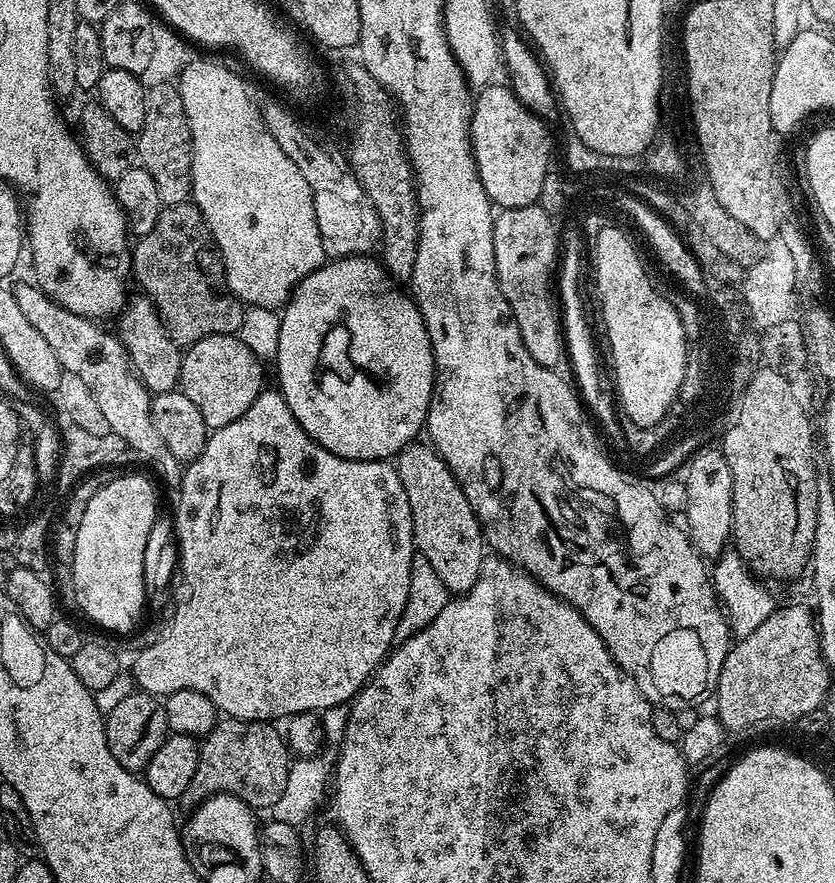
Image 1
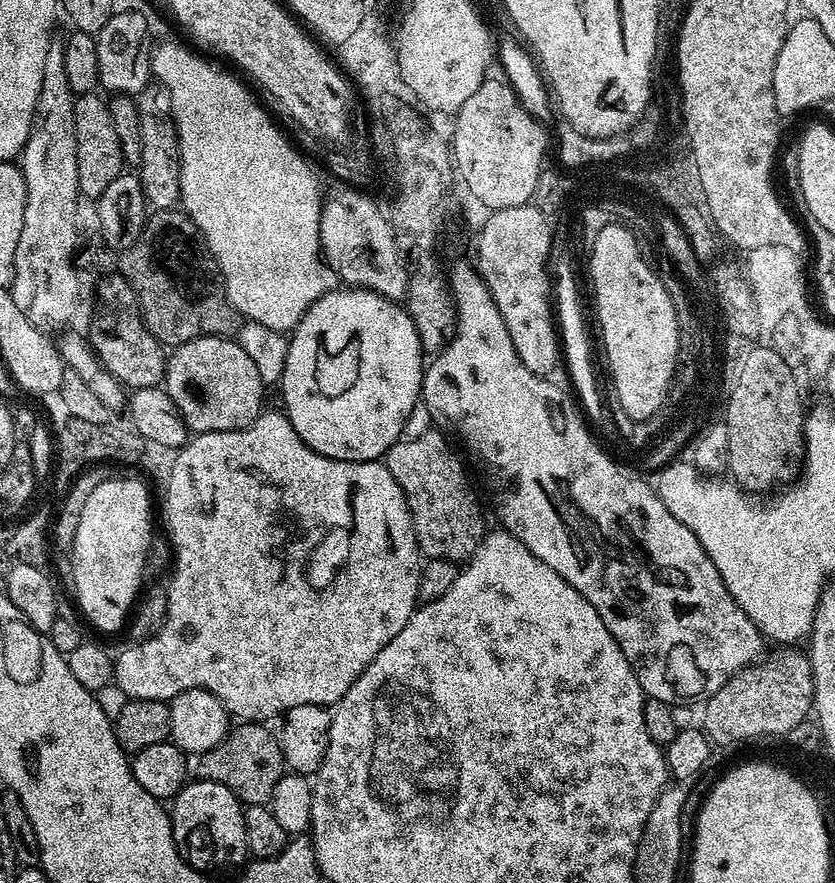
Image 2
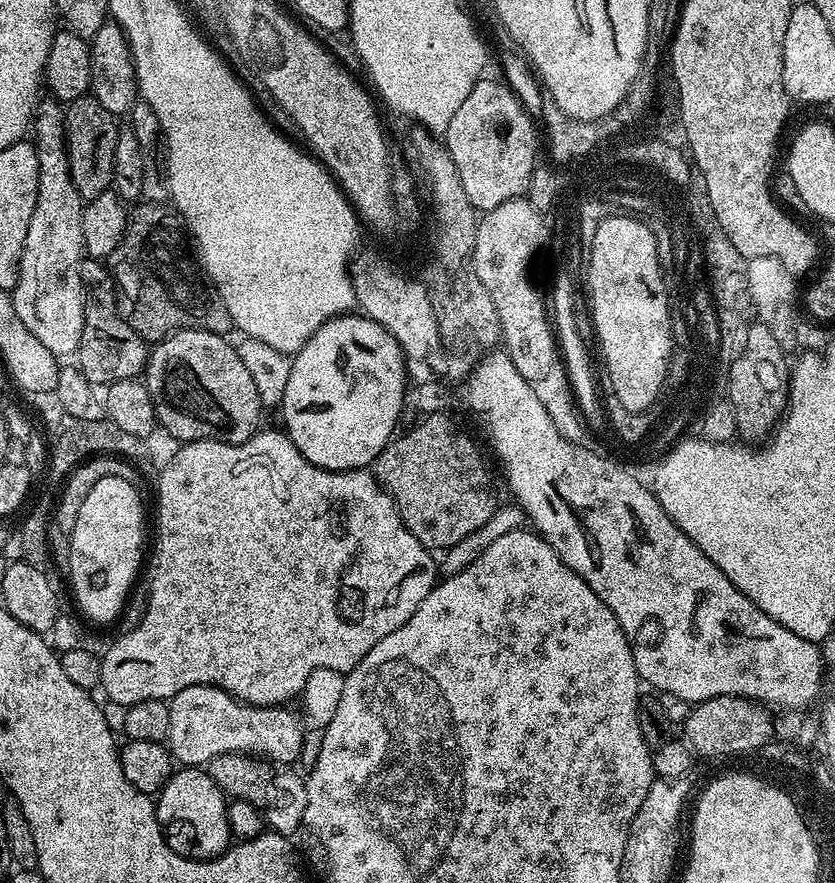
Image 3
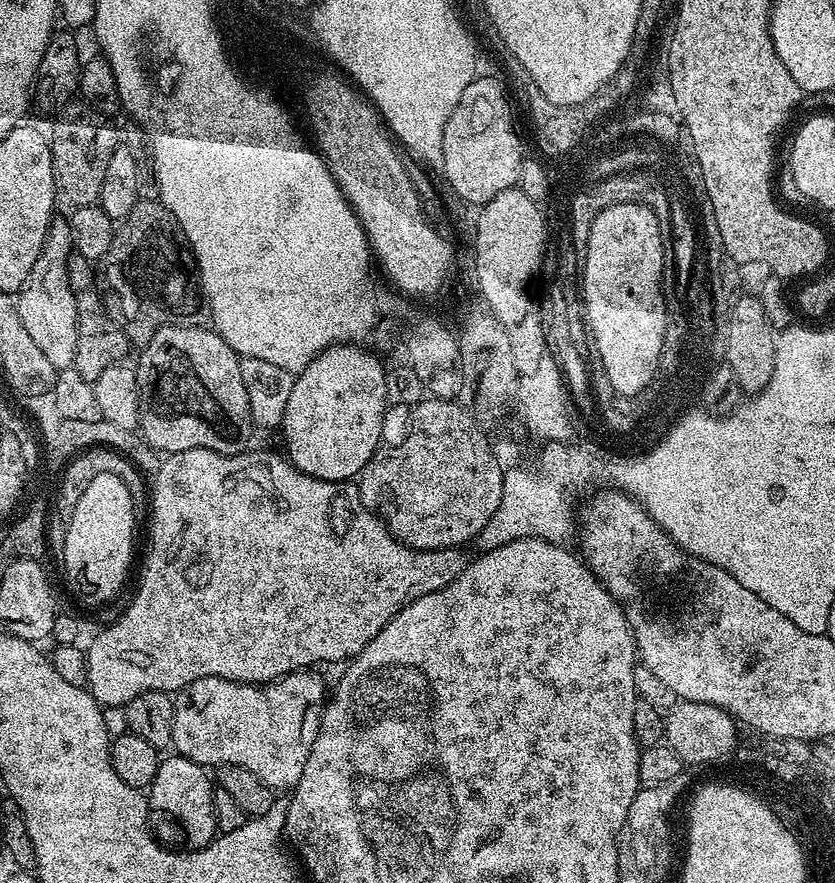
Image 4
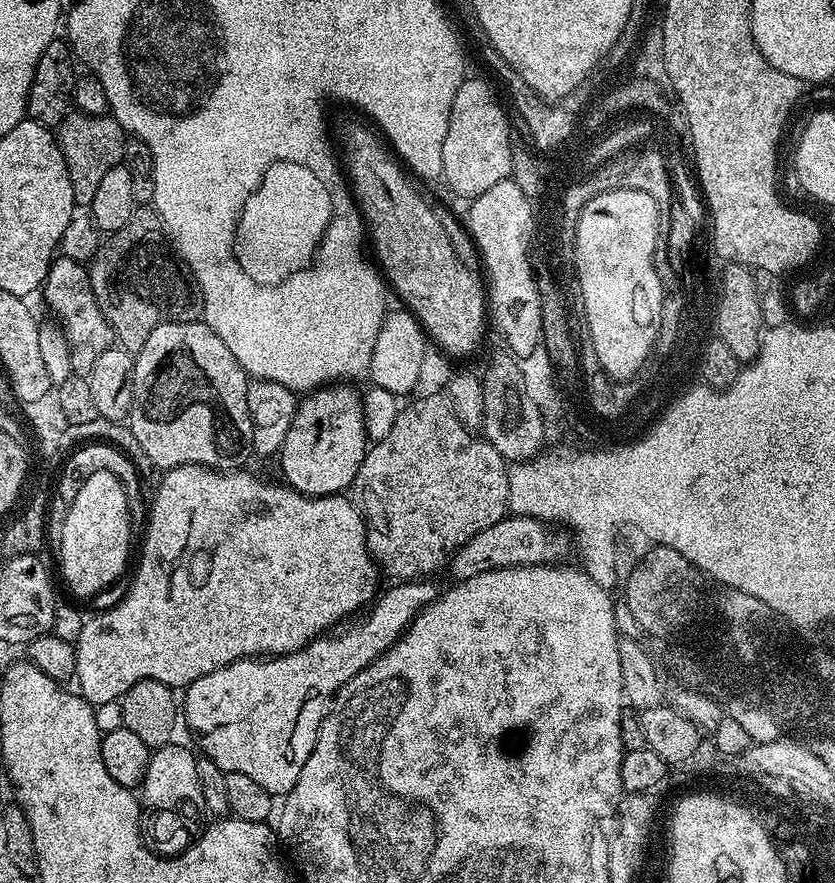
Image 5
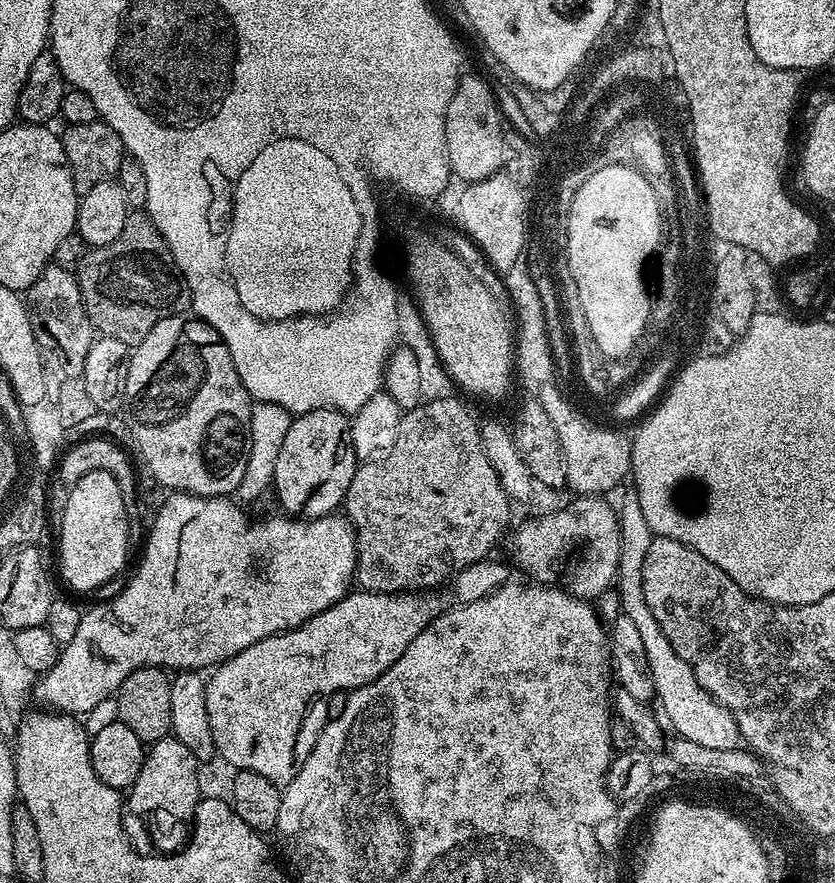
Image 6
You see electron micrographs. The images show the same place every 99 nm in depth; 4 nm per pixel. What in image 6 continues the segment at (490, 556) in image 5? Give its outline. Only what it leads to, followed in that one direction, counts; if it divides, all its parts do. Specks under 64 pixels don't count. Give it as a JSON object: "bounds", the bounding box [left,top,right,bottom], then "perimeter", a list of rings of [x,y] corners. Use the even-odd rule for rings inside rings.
{"bounds":[512,495,620,600],"perimeter":[[[581,495],[579,498],[573,499],[574,502],[569,508],[556,510],[552,514],[544,514],[540,520],[528,520],[516,533],[512,536],[512,560],[526,572],[528,577],[533,579],[535,583],[542,586],[561,587],[565,592],[570,593],[574,597],[587,600],[595,600],[604,591],[611,589],[617,583],[617,572],[619,570],[619,544],[620,544],[620,517],[617,509],[607,504],[603,495]]]}

